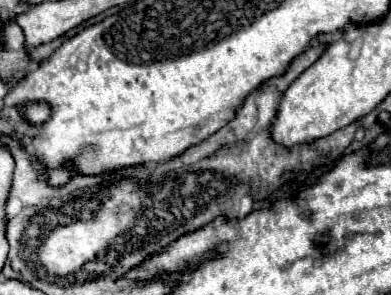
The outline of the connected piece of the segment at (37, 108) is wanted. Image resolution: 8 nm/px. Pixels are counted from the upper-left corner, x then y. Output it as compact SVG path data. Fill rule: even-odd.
M29 102L23 106L23 116L29 122L45 122L51 116L51 108L43 102Z

